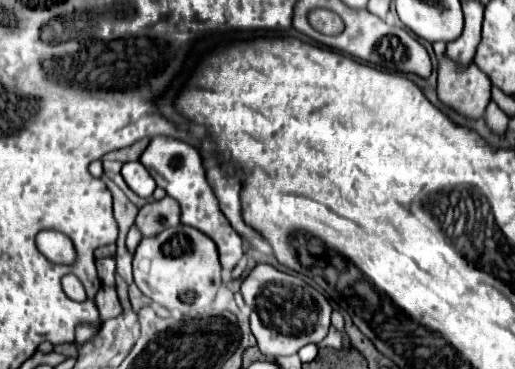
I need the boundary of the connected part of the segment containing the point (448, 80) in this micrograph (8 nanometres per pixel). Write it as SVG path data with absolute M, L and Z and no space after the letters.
M434 42L438 56L438 98L458 114L480 120L490 102L490 80L474 62L464 70L448 60L444 48L444 42Z

